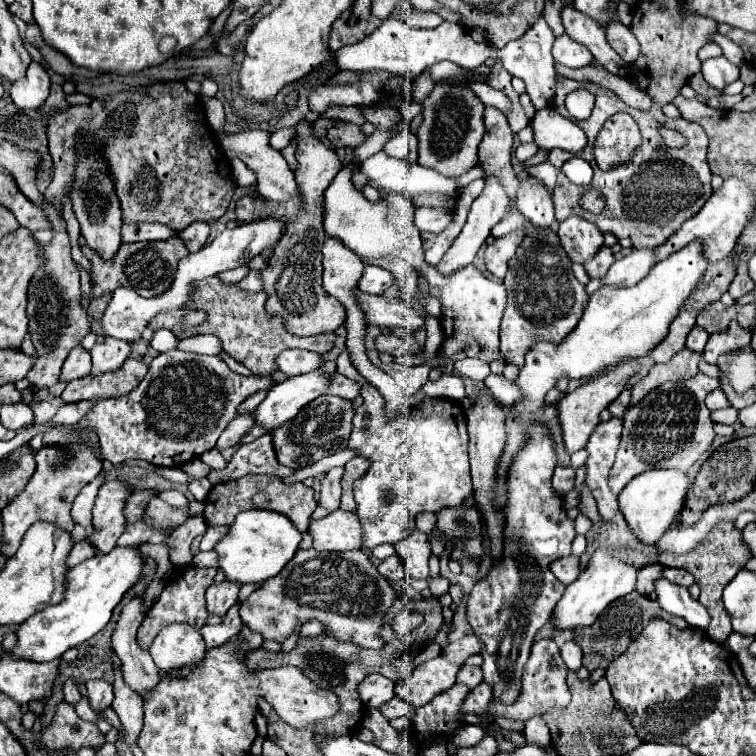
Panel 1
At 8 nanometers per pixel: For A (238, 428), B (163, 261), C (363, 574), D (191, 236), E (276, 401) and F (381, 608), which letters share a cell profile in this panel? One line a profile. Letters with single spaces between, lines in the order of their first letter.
A
B
C F
D
E

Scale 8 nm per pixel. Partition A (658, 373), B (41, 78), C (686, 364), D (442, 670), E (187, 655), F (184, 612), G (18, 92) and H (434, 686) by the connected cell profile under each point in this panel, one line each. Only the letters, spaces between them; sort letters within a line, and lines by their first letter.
A C
B G
D H
E
F

